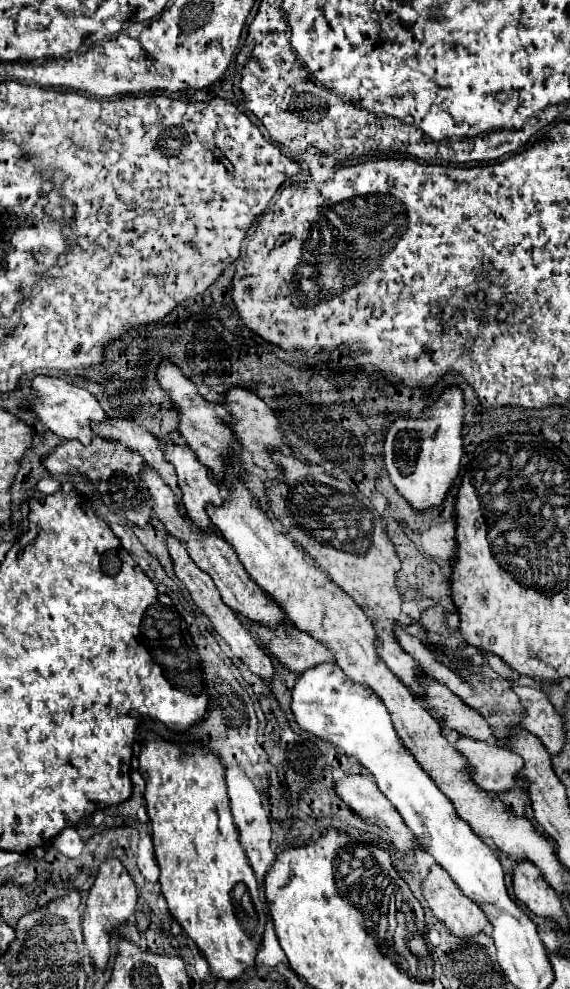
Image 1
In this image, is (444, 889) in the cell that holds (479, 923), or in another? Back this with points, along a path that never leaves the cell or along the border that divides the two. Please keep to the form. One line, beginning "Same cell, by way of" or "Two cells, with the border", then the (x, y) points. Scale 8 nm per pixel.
Same cell, by way of (455, 911)

